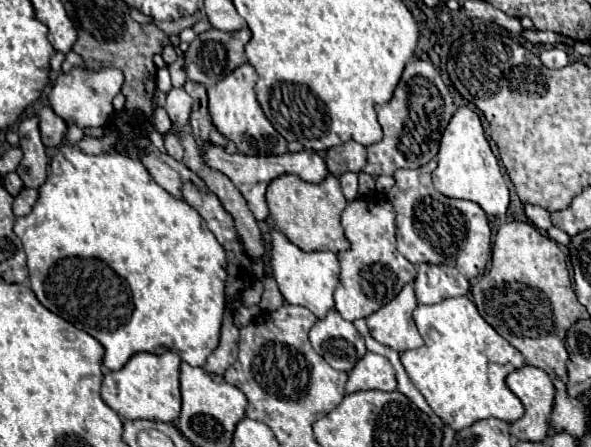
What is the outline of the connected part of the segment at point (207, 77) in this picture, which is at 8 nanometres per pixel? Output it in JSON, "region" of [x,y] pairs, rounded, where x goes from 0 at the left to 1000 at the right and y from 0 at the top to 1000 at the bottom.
{"region":[[[355,65],[349,74],[338,74],[318,105],[318,114],[311,119],[311,136],[315,136],[315,163],[325,181],[342,186],[342,190],[362,190],[372,177],[379,177],[382,168],[389,168],[403,145],[416,141],[416,119],[413,119],[413,101],[423,87],[423,69],[409,65],[403,74],[382,74],[372,65]]]}

